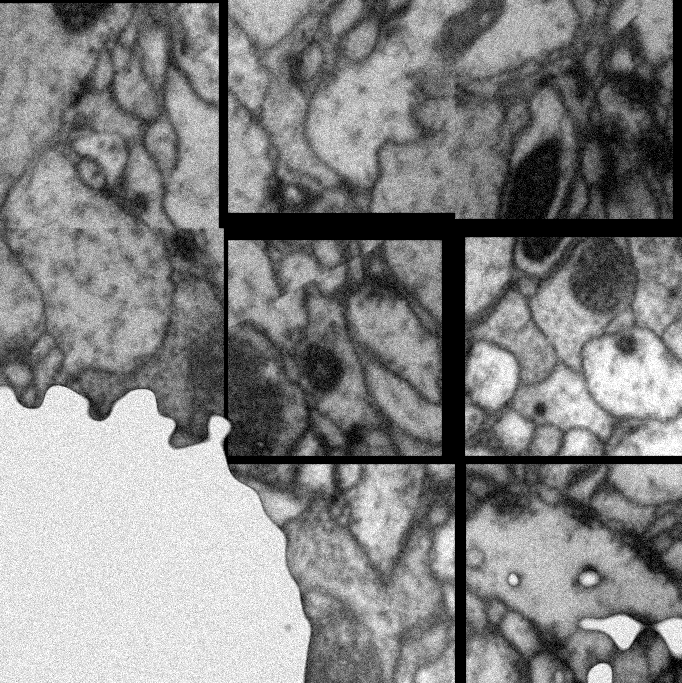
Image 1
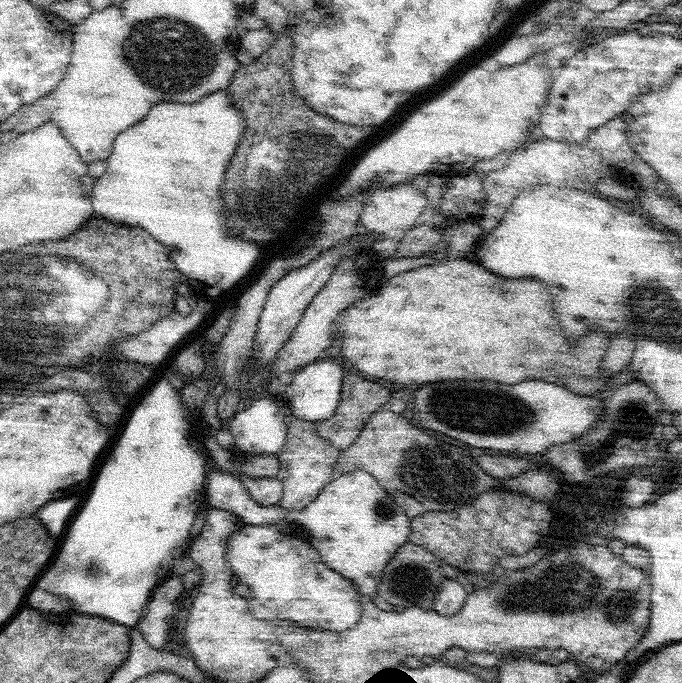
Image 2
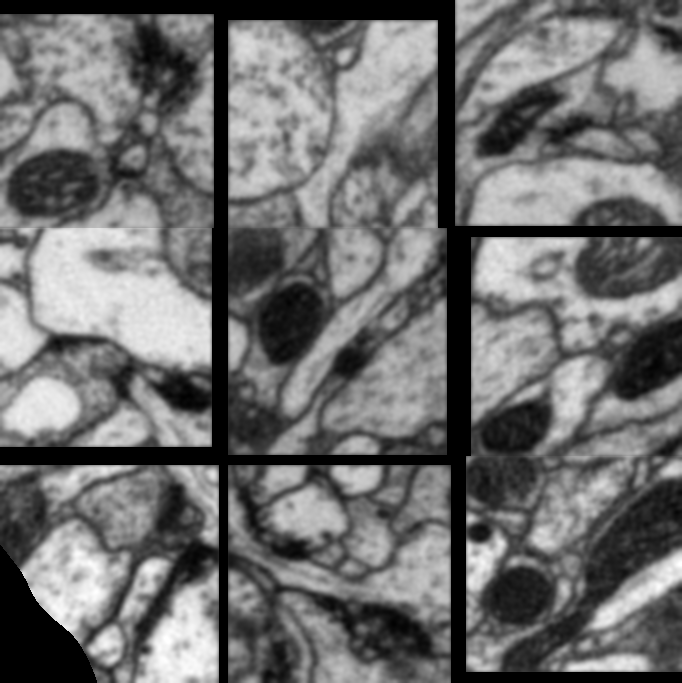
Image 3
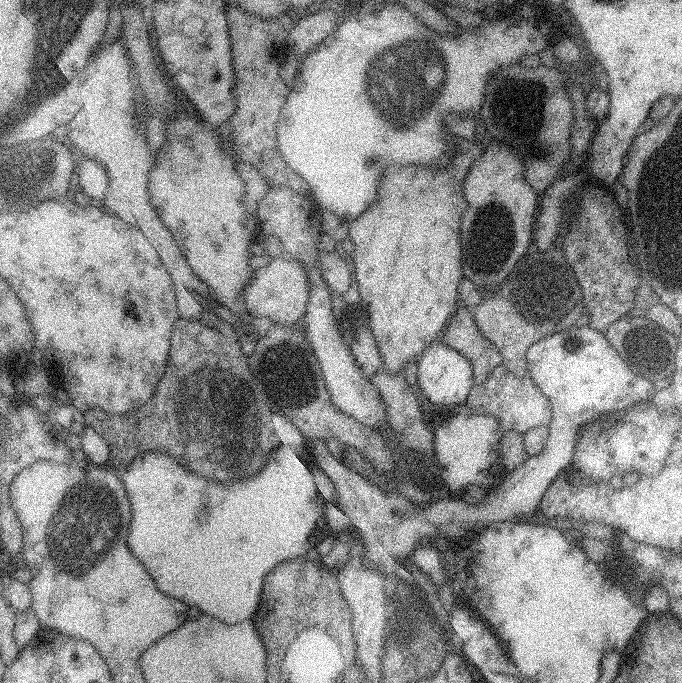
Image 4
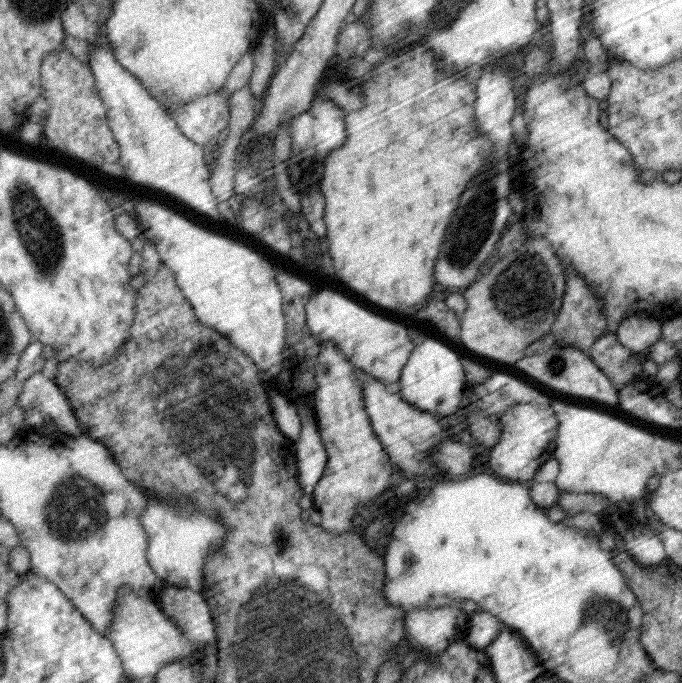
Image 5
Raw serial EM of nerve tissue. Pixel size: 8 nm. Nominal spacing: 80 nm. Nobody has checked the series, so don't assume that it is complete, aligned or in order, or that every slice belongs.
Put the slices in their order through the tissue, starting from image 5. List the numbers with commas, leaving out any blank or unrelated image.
5, 1, 2, 4, 3

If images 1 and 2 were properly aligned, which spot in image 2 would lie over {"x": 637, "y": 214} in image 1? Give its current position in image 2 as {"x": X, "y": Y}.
{"x": 502, "y": 526}

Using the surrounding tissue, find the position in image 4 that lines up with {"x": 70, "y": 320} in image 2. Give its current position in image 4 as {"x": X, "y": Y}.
{"x": 337, "y": 676}

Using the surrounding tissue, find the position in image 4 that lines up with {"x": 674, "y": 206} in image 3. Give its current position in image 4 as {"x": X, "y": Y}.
{"x": 396, "y": 18}

